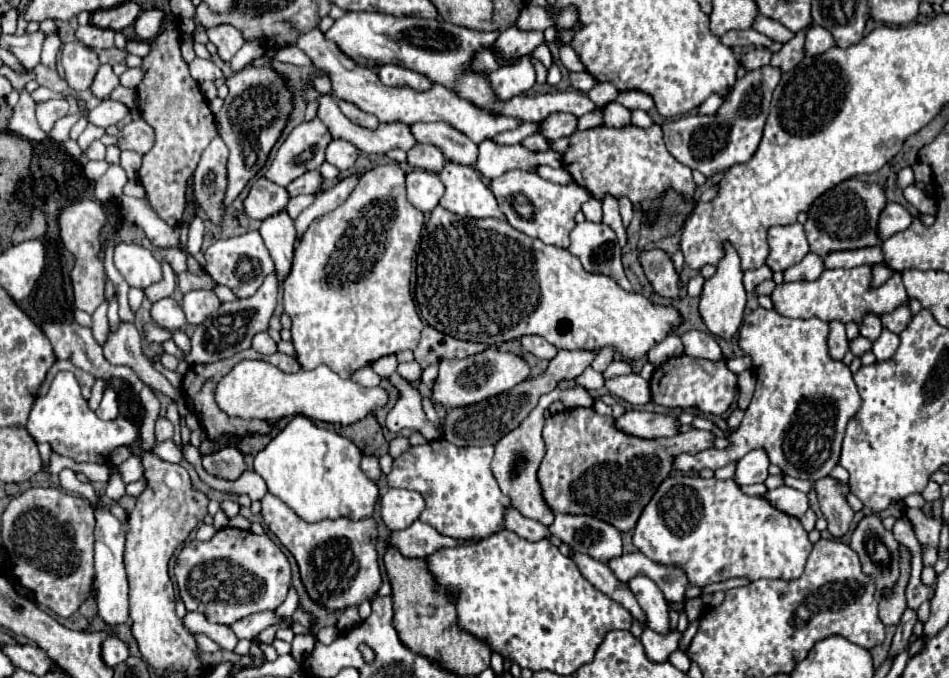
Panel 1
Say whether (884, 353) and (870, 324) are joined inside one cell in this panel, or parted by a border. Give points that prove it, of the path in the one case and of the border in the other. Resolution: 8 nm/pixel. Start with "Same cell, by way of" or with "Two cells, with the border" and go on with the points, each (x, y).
Two cells, with the border (873, 343), (880, 337), (881, 331), (883, 329)

